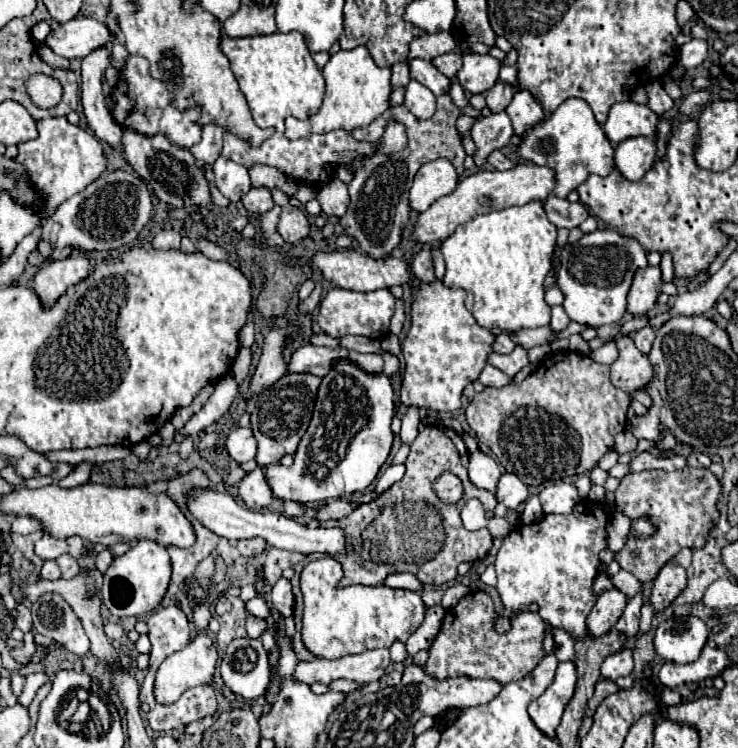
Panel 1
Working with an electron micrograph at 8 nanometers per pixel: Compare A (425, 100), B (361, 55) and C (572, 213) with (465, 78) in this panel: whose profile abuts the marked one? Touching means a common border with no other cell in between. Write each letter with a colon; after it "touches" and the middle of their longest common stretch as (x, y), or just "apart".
A: apart
B: apart
C: apart

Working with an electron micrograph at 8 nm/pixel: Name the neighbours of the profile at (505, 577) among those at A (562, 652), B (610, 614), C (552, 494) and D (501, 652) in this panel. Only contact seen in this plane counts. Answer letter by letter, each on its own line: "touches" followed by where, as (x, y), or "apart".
A: touches (565, 629)
B: touches (587, 616)
C: touches (564, 513)
D: touches (540, 616)

